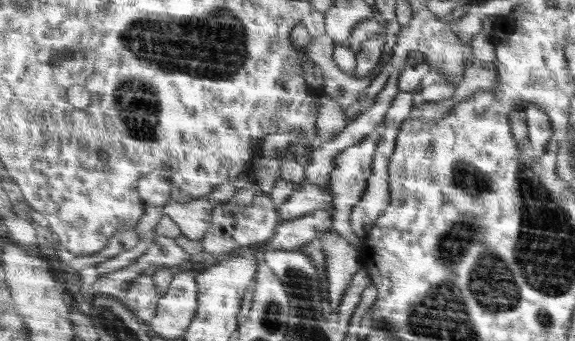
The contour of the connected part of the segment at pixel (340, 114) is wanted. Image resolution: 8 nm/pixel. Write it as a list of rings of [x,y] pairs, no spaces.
[[[321,95],[317,128],[318,134],[314,135],[313,147],[323,145],[335,137],[347,124],[346,109],[335,103],[330,97]]]

